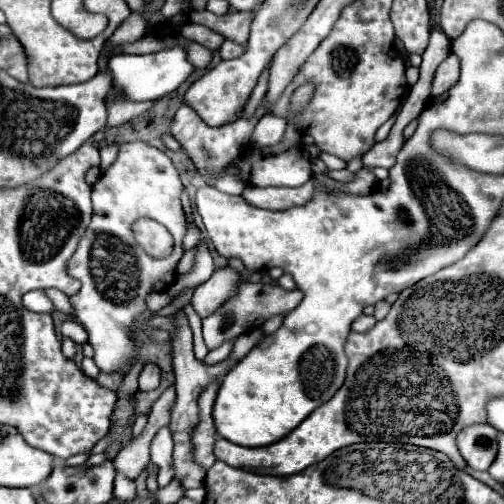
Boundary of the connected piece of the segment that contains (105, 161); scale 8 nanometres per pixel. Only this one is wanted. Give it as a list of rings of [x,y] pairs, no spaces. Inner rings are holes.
[[[103,145],[101,147],[101,171],[109,169],[109,165],[115,161],[119,151],[119,145]]]

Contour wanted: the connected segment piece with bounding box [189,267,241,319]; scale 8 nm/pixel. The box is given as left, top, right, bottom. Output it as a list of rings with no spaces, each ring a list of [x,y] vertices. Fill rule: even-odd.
[[[231,267],[217,269],[209,281],[205,281],[193,289],[193,297],[189,303],[203,319],[203,317],[211,315],[217,307],[221,307],[229,297],[233,297],[239,281],[241,281],[241,277]]]

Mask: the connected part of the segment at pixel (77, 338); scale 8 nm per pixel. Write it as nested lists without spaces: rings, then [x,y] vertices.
[[[65,319],[65,321],[61,323],[61,333],[63,333],[65,337],[73,339],[73,341],[79,343],[79,345],[87,343],[87,331],[85,331],[77,321],[73,321],[73,319]]]

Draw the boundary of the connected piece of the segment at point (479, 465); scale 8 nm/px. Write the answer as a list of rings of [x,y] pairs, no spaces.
[[[469,425],[457,435],[457,447],[475,471],[487,471],[497,457],[497,429],[491,425]]]

